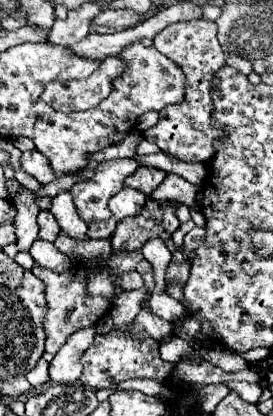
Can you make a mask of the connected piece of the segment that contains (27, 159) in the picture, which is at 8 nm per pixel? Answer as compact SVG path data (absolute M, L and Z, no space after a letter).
M24 151L20 157L20 169L26 171L30 177L34 177L38 183L50 183L58 179L54 169L50 167L50 161L40 151Z

